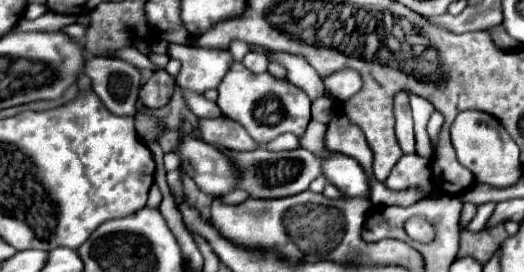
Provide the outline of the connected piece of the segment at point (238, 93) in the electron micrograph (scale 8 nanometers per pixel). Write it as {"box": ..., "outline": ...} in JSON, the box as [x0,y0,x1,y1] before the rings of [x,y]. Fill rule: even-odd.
{"box":[217,62,309,146],"outline":[[[241,62],[231,64],[231,70],[225,74],[221,84],[217,86],[217,92],[219,92],[217,106],[221,108],[223,116],[239,122],[259,146],[267,146],[271,140],[275,140],[285,132],[301,136],[307,126],[307,124],[301,124],[303,122],[301,110],[309,110],[309,98],[295,100],[295,94],[303,96],[303,90],[299,90],[297,86],[291,86],[291,82],[283,78],[281,80],[273,78],[267,72],[251,74]]]}

